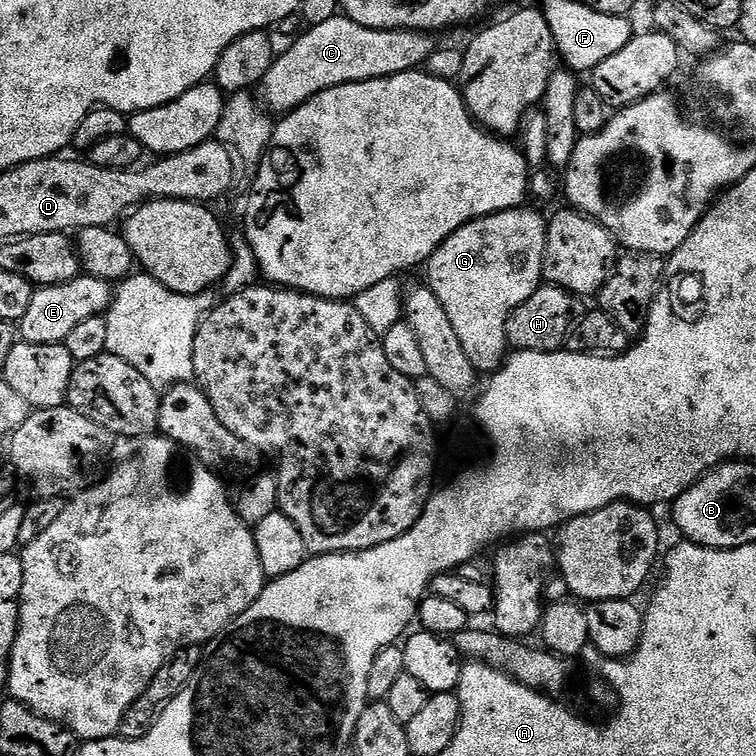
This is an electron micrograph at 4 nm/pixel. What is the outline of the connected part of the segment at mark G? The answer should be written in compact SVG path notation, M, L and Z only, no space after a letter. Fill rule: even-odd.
M528 207L511 208L472 220L466 226L454 230L454 234L450 234L450 238L446 238L446 242L442 242L442 246L438 246L438 250L434 250L434 254L426 261L427 287L431 288L438 302L442 302L442 310L446 310L446 315L454 325L454 334L458 334L458 342L462 342L462 350L466 350L466 358L470 358L480 374L491 374L504 363L510 348L506 334L508 316L515 308L522 306L530 294L539 290L544 280L548 220Z

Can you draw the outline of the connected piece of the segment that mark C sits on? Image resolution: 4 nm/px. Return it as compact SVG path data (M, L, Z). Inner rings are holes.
M337 14L330 22L311 25L307 30L291 41L292 44L284 53L277 55L272 61L270 70L264 75L262 103L269 113L287 114L300 108L310 98L322 94L331 88L343 84L361 84L367 80L381 80L387 76L396 76L399 72L415 72L427 65L430 54L436 51L438 44L427 32L415 32L399 28L398 30L374 30L366 26L358 26L349 16Z

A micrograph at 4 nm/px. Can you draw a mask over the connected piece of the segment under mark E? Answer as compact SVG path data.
M81 274L70 282L45 284L37 287L30 298L26 314L18 321L18 336L26 344L62 344L66 334L74 330L86 318L107 313L112 305L114 288L109 281L96 276Z

